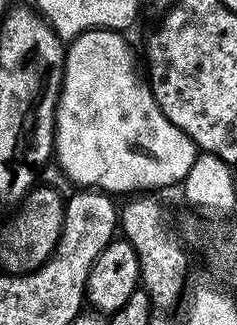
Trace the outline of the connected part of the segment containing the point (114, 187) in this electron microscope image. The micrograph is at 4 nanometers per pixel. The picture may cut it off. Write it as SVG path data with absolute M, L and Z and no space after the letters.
M88 29L68 42L53 130L56 164L77 187L100 189L110 195L133 195L138 191L161 191L157 189L165 189L168 185L180 186L191 171L199 150L186 133L179 131L179 127L163 115L146 78L137 74L137 61L125 36L115 29Z

